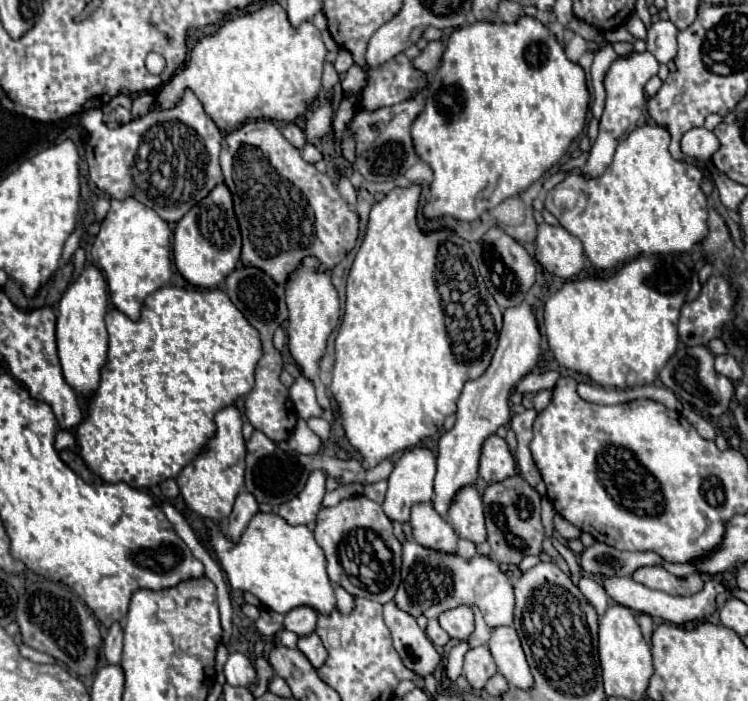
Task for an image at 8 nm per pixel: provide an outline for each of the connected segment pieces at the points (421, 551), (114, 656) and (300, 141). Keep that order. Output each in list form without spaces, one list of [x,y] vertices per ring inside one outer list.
[[[406,539],[402,543],[402,581],[398,585],[396,605],[412,617],[426,615],[436,619],[442,611],[458,605],[478,607],[488,627],[512,625],[514,619],[514,589],[508,573],[488,555],[476,553],[470,561],[458,553],[442,553],[422,547],[416,541]]]
[[[116,621],[112,623],[104,639],[104,659],[108,663],[120,663],[120,657],[122,657],[122,625]]]
[[[288,123],[284,129],[282,129],[282,135],[296,147],[296,149],[302,149],[306,143],[304,143],[304,135],[302,135],[302,129],[296,125],[296,123]]]

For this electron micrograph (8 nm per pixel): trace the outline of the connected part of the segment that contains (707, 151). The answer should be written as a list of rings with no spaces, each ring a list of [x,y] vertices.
[[[704,127],[690,129],[682,137],[682,151],[688,157],[696,157],[702,161],[708,161],[718,151],[718,147],[720,147],[720,143],[718,143],[716,135]]]

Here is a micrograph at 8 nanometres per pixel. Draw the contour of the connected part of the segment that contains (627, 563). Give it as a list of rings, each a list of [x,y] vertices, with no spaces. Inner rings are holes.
[[[598,541],[580,555],[582,571],[598,577],[630,577],[640,567],[662,563],[662,557],[654,551],[618,551]]]

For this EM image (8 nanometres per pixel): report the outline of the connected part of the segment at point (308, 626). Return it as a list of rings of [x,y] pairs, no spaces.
[[[302,605],[302,607],[294,607],[292,611],[286,613],[284,629],[294,631],[296,635],[308,635],[310,631],[314,631],[316,621],[318,621],[318,613],[312,607]]]

